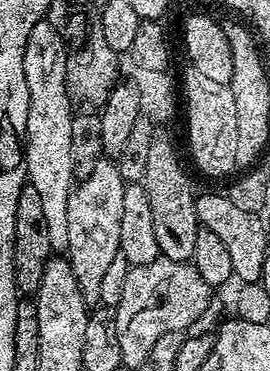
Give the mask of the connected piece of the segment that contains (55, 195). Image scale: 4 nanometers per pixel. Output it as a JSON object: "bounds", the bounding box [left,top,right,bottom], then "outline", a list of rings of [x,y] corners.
{"bounds":[24,19,76,253],"outline":[[[41,19],[32,25],[28,41],[24,45],[24,77],[28,77],[28,125],[26,126],[26,177],[29,186],[35,187],[44,200],[44,217],[48,224],[48,241],[54,253],[65,253],[68,249],[68,197],[75,186],[74,162],[72,161],[72,121],[76,114],[66,84],[68,48],[63,34],[50,22]]]}

